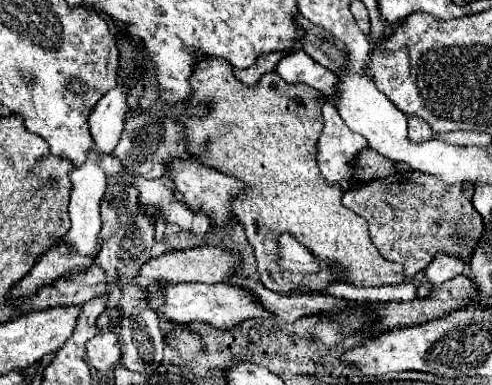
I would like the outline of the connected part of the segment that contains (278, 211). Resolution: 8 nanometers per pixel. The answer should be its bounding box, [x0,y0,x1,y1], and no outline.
[140,60,406,294]

